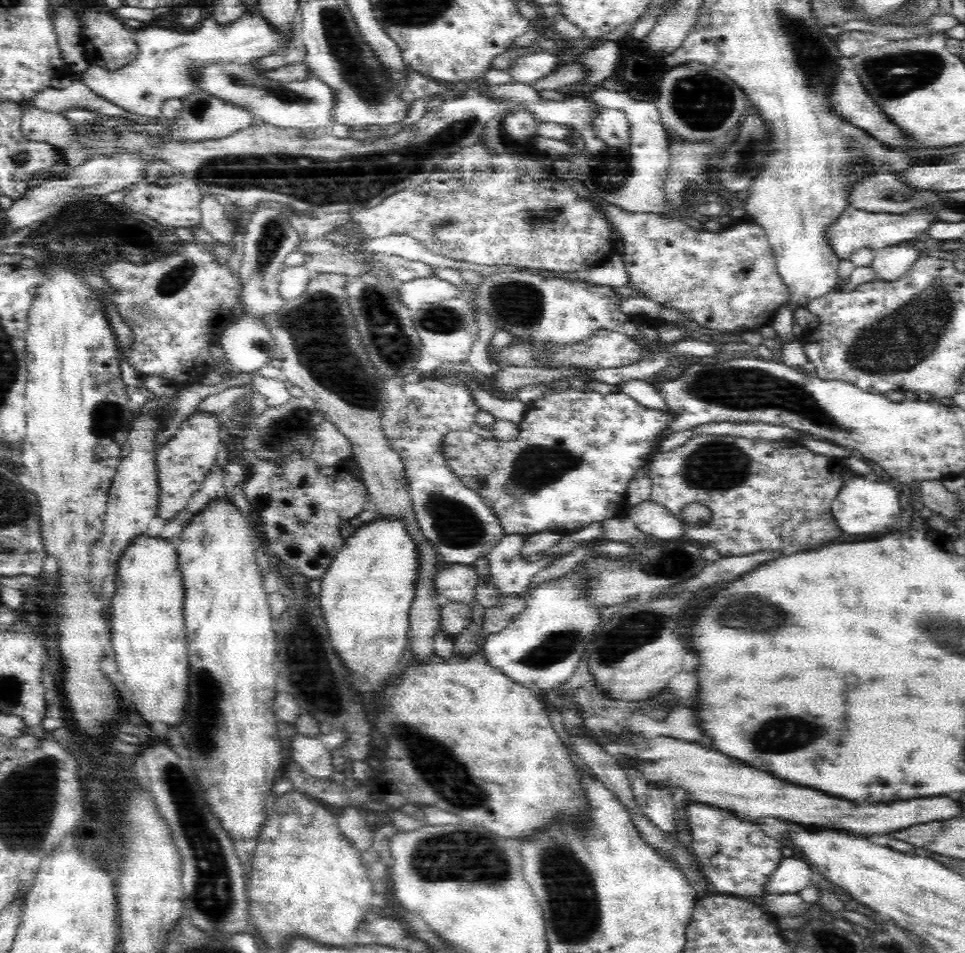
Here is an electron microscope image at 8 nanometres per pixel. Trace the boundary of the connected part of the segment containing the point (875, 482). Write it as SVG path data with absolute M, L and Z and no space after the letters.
M846 476L845 487L832 502L832 515L837 526L850 534L870 534L880 532L888 526L894 526L902 518L900 492L891 482L877 479L874 476Z

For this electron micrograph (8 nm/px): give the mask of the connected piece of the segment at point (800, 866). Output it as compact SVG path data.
M800 856L785 857L770 878L766 893L798 893L817 878L814 868Z

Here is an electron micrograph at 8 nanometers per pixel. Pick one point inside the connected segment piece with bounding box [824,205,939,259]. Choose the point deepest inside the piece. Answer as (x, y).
(854, 228)

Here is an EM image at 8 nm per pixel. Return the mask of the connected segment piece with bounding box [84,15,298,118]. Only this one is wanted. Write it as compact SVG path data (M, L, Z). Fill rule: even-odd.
M249 15L236 23L220 27L212 20L204 18L194 32L179 31L178 28L166 29L150 26L134 33L138 53L132 62L120 70L105 70L91 64L84 73L86 87L104 100L132 109L140 116L161 116L165 100L182 98L197 91L194 83L194 70L212 61L235 61L236 64L252 64L263 56L281 54L292 46L298 36L292 30L280 35L261 17Z

